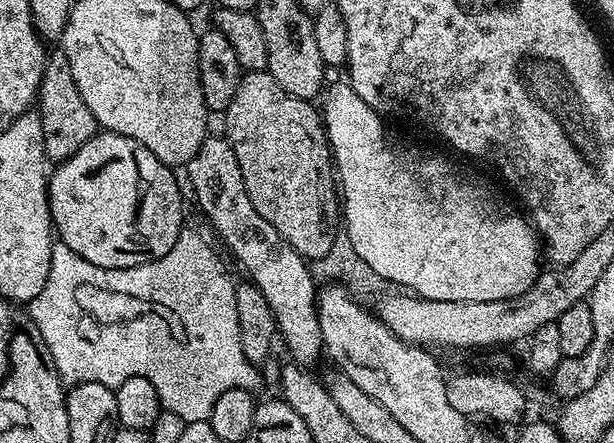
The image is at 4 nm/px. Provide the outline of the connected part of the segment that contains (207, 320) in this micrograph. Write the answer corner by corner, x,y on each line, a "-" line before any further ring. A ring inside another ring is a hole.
182,230
175,246
163,258
134,268
104,268
79,258
66,244
54,243
47,286
27,305
43,342
53,359
53,368
66,385
99,382
117,389
127,378
147,378
159,394
162,409
179,414
186,424
208,420
211,406
223,390
256,389
261,376
258,365
243,354
236,313
235,280
229,277
217,252
197,232

